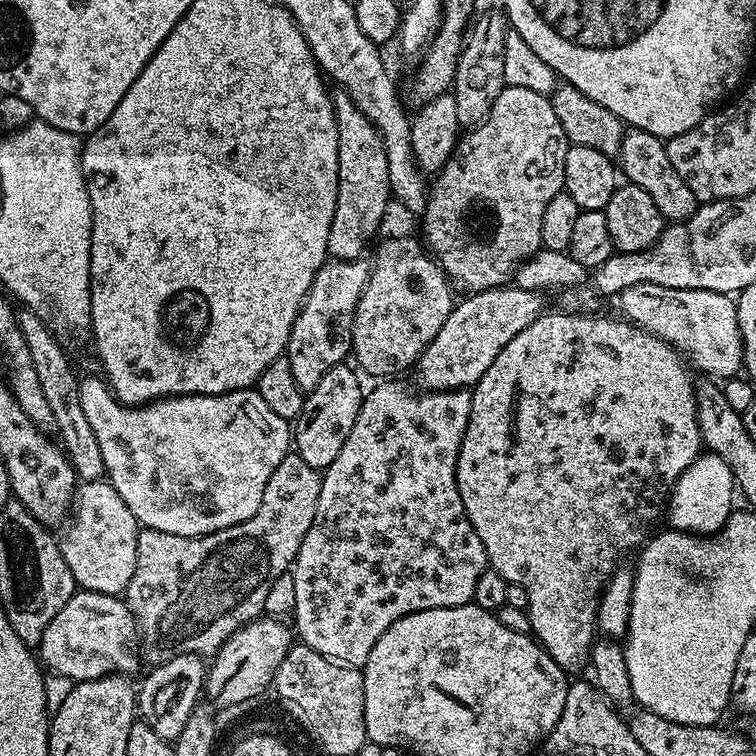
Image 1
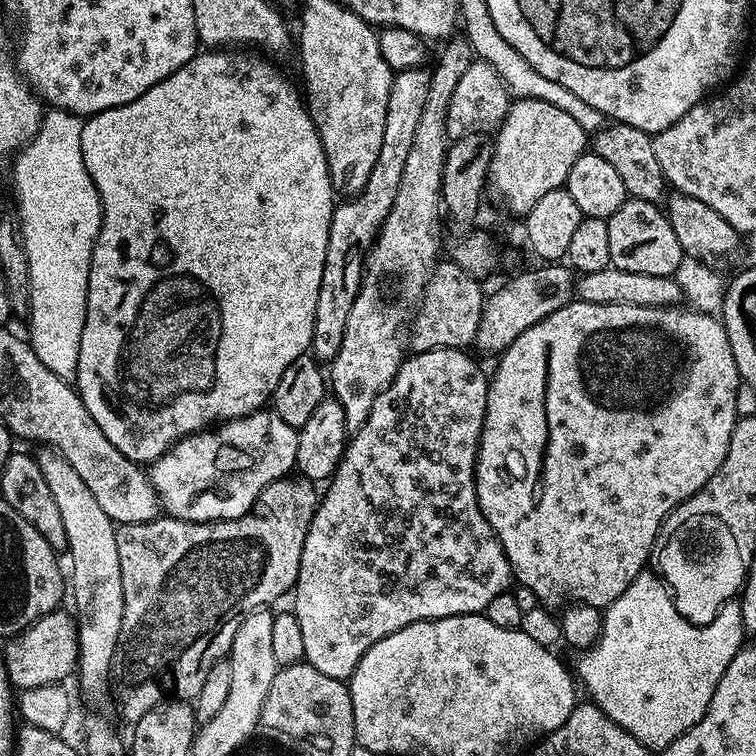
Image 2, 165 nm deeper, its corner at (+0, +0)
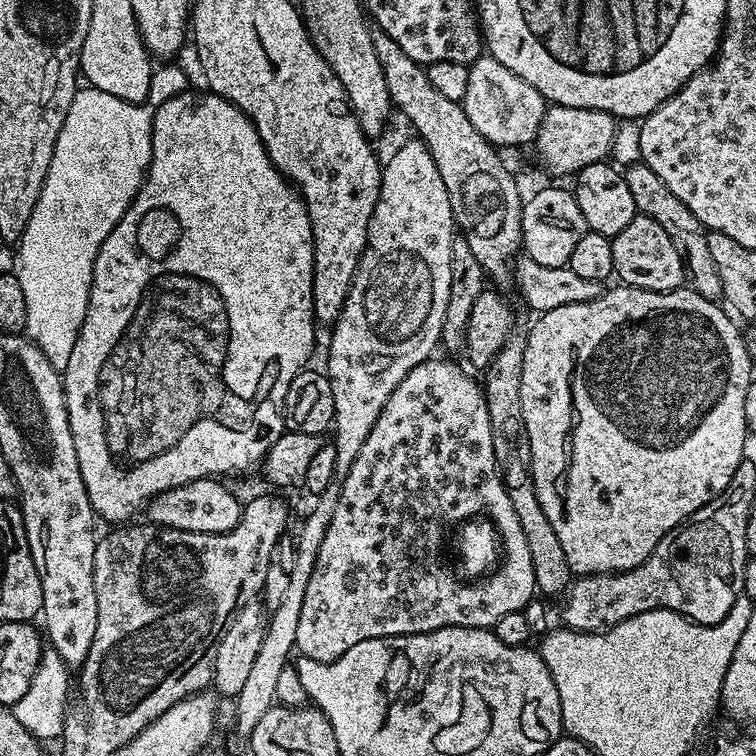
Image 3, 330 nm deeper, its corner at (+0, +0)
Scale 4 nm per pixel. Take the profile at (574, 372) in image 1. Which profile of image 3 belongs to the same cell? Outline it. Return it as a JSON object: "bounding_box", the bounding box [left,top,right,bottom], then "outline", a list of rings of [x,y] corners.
{"bounding_box":[522,286,754,577],"outline":[[[627,286],[615,287],[609,292],[608,289],[601,291],[600,296],[590,302],[570,302],[570,306],[558,306],[555,310],[539,313],[535,317],[536,321],[533,322],[532,328],[527,329],[526,358],[522,358],[522,418],[526,418],[526,434],[530,434],[532,481],[536,487],[538,502],[542,506],[542,510],[546,510],[546,518],[550,518],[550,526],[554,526],[554,534],[558,534],[558,542],[562,542],[562,550],[566,550],[566,562],[577,577],[601,576],[607,572],[625,572],[631,568],[637,568],[639,564],[644,564],[646,558],[650,558],[654,546],[658,546],[658,542],[662,542],[664,536],[675,533],[685,520],[691,518],[698,510],[702,510],[702,506],[706,506],[718,494],[722,494],[722,490],[726,490],[726,486],[730,486],[730,478],[734,478],[734,470],[738,470],[738,466],[746,458],[744,447],[747,446],[748,439],[750,439],[750,433],[746,426],[746,386],[750,386],[754,372],[752,372],[752,360],[748,357],[748,348],[744,345],[739,330],[736,329],[735,322],[737,323],[737,321],[723,307],[720,309],[721,305],[717,301],[702,298],[702,294],[692,291],[688,286],[678,287],[673,292],[651,292]]]}

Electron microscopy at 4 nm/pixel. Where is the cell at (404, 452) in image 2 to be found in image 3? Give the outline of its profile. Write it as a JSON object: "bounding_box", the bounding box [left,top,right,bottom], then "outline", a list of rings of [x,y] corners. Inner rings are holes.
{"bounding_box":[295,358,538,662],"outline":[[[429,358],[424,360],[414,370],[410,370],[410,374],[406,374],[406,378],[402,378],[402,382],[398,382],[398,386],[394,390],[394,394],[390,394],[390,398],[386,402],[386,406],[382,406],[382,414],[378,414],[378,422],[374,422],[374,430],[370,430],[370,438],[366,438],[366,443],[362,445],[362,450],[358,453],[358,458],[354,458],[354,466],[350,466],[350,470],[346,474],[346,478],[340,484],[340,497],[334,506],[334,518],[330,518],[330,526],[326,530],[326,536],[322,538],[322,548],[318,550],[318,558],[314,570],[310,574],[310,582],[306,586],[306,598],[302,598],[302,615],[298,617],[298,634],[296,635],[295,651],[300,656],[306,658],[314,658],[318,662],[334,662],[338,658],[342,658],[342,654],[346,654],[346,650],[350,650],[350,646],[358,646],[358,642],[366,642],[370,638],[386,638],[387,636],[409,636],[410,634],[422,634],[423,632],[433,632],[439,628],[486,628],[489,630],[495,629],[496,624],[505,614],[514,614],[515,612],[522,612],[526,606],[526,602],[537,599],[538,593],[536,591],[536,579],[534,578],[534,562],[530,562],[530,546],[526,543],[526,534],[522,530],[522,526],[518,522],[518,514],[514,510],[514,502],[510,502],[508,492],[504,488],[504,482],[500,479],[500,470],[496,467],[496,459],[494,458],[494,438],[490,430],[490,414],[486,410],[486,398],[484,397],[484,389],[481,381],[476,380],[472,376],[467,376],[462,367],[450,361],[453,359],[444,358],[448,360],[436,360],[437,358]],[[477,518],[487,518],[492,521],[496,527],[496,534],[500,541],[500,552],[498,563],[493,567],[492,571],[473,579],[471,582],[465,582],[458,575],[457,569],[452,568],[444,561],[444,535],[448,531],[455,529],[457,526]]]}

